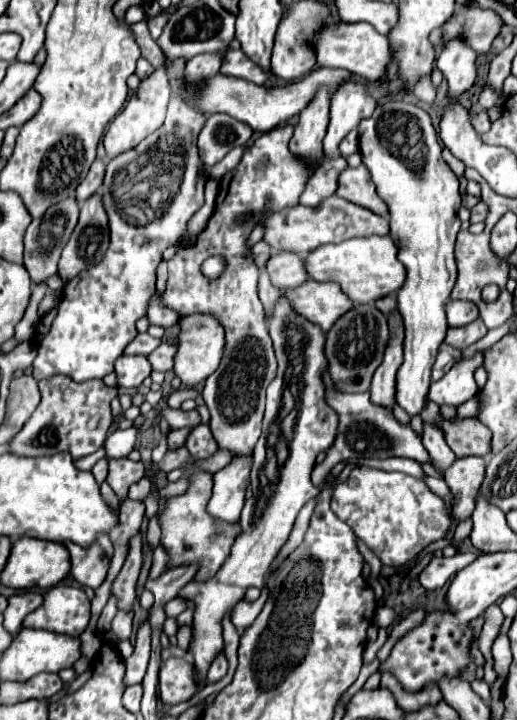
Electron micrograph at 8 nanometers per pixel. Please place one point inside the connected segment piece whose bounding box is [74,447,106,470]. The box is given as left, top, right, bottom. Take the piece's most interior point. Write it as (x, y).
(87, 462)

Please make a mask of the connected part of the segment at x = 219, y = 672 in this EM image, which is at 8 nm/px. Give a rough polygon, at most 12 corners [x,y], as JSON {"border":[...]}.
{"border":[[224,652],[212,660],[206,678],[218,682],[228,672]]}

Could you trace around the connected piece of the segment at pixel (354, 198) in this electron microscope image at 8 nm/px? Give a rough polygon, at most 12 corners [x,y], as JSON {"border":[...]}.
{"border":[[364,164],[340,172],[336,196],[388,216]]}

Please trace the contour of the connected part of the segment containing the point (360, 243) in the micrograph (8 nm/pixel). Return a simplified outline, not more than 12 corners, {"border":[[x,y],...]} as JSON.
{"border":[[390,236],[326,244],[304,258],[316,282],[356,304],[404,284]]}

